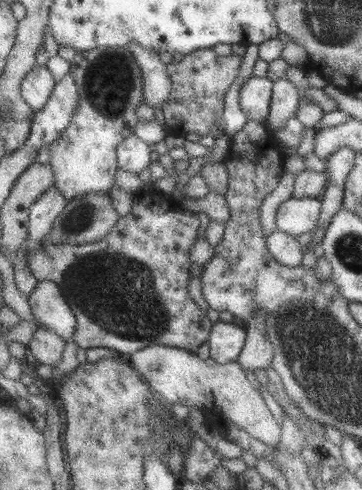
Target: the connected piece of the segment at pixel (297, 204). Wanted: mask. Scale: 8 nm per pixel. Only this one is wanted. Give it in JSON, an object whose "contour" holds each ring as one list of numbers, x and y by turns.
{"contour":[[291,196,278,208,277,229,294,237,301,236,316,228,321,212,321,199,297,199]]}

